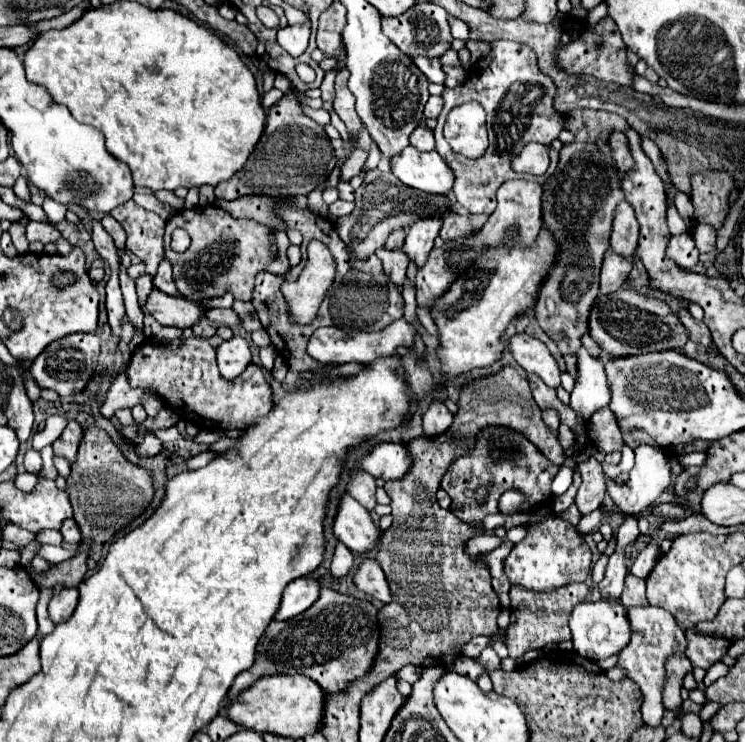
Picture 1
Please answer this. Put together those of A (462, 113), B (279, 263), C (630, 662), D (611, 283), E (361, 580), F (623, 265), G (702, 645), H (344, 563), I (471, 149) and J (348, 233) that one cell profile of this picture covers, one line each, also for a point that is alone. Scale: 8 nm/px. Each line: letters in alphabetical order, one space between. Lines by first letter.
A I
B
C
D F
E
G
H
J

